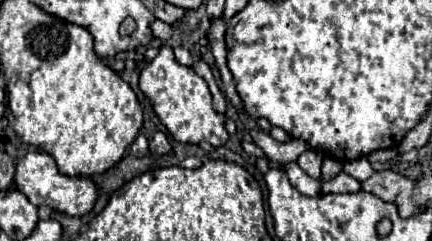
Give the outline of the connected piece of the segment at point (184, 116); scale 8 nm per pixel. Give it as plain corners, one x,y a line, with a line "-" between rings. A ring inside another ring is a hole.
163,46
155,60
151,60
143,70
139,78
139,88
145,92
145,96
151,98
153,108
159,116
159,120
167,126
169,134
183,144
199,144
201,140
209,140
213,146
223,146
229,138
225,130
225,114
217,114
211,106
211,92
207,82
195,74
193,68
177,64
173,50
169,46

